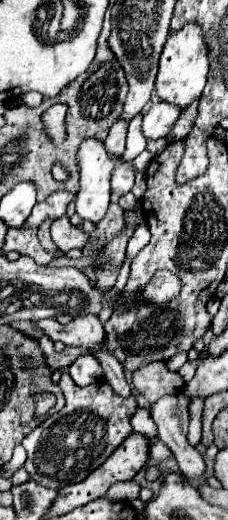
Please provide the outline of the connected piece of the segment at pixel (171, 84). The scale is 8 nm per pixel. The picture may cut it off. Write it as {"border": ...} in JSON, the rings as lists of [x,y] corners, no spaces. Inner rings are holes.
{"border":[[[188,23],[176,35],[172,33],[164,45],[164,51],[160,57],[160,71],[156,77],[156,95],[160,97],[160,101],[178,105],[180,111],[184,111],[190,103],[200,99],[202,89],[206,85],[208,69],[210,69],[208,47],[206,47],[202,29],[196,23]]]}

